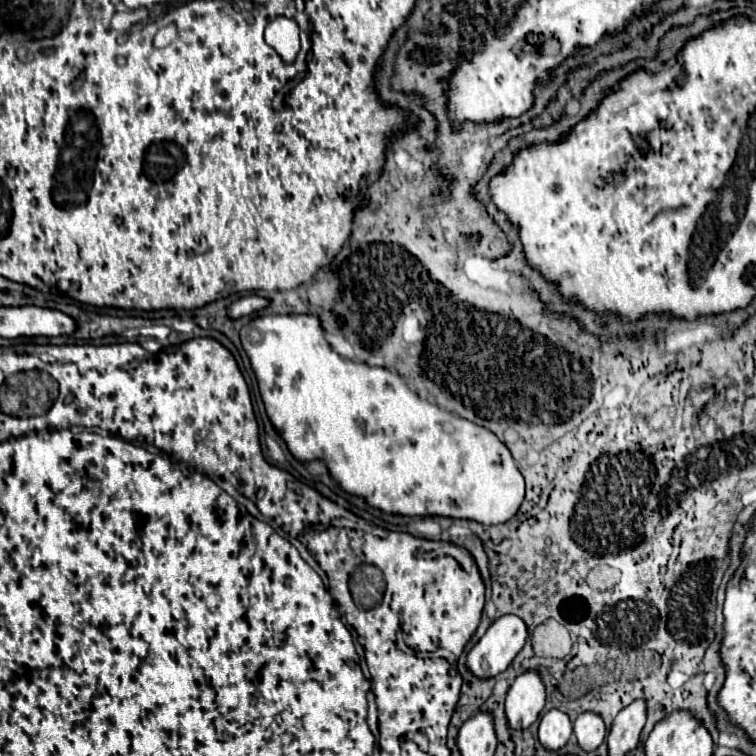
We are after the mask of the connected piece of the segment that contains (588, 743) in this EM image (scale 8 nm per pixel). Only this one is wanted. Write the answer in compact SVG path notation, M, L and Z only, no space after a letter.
M584 712L574 722L574 736L578 740L578 746L590 752L590 750L596 750L604 742L606 726L598 714Z

